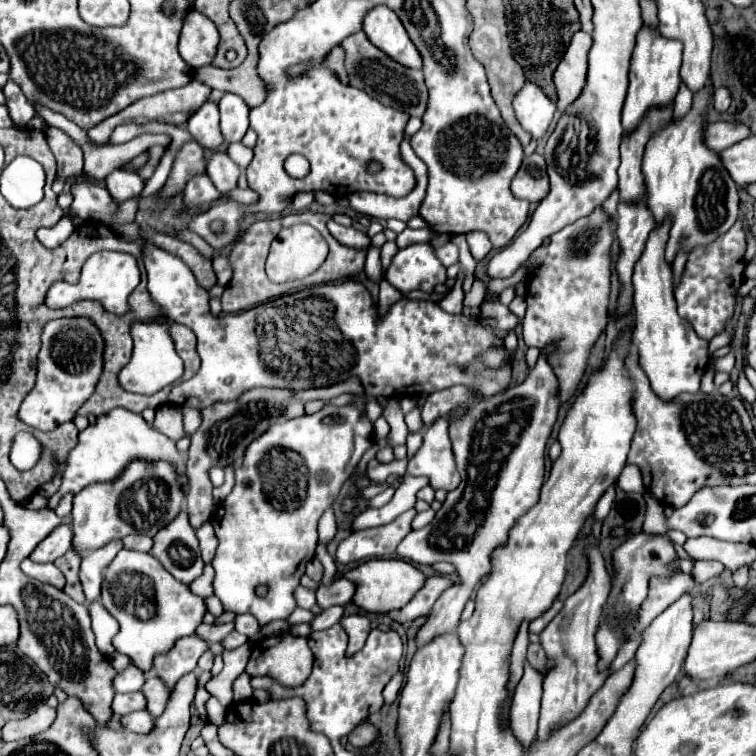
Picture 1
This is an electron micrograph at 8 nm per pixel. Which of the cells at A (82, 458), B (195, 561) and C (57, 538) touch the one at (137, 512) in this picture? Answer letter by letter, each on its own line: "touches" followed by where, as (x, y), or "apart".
A: touches (126, 469)
B: touches (169, 522)
C: touches (72, 536)

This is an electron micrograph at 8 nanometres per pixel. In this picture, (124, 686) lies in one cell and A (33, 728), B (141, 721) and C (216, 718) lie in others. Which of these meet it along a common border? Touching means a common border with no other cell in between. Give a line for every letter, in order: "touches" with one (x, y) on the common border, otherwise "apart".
A: apart
B: apart
C: apart

